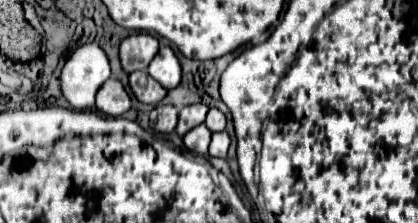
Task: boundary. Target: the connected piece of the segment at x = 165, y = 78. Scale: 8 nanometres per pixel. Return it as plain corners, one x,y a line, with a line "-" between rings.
161,46
157,56
147,68
149,76
153,76
163,88
171,90
181,82
181,66
171,46

